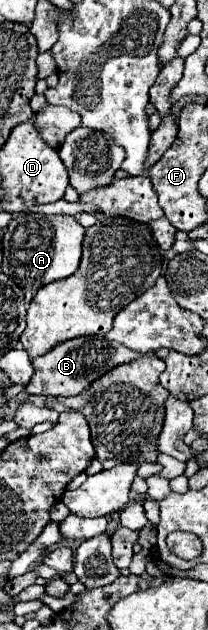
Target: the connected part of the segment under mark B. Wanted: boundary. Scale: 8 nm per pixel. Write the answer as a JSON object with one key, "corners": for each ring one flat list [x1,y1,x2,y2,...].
{"corners":[[79,336,53,346,47,354,41,354,31,360,35,374,31,382,25,386,29,394,45,394,45,396,75,396,85,390,95,378,105,374,117,364,131,362,139,354,119,346,119,342,111,342,105,336]]}

